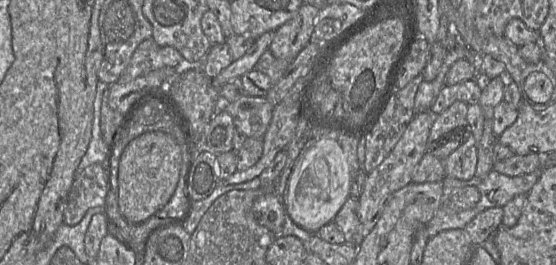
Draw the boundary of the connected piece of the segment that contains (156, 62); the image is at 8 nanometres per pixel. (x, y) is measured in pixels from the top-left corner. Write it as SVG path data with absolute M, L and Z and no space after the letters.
M153 38L142 41L134 51L118 82L127 83L137 77L163 67L192 67L174 47L159 46Z

